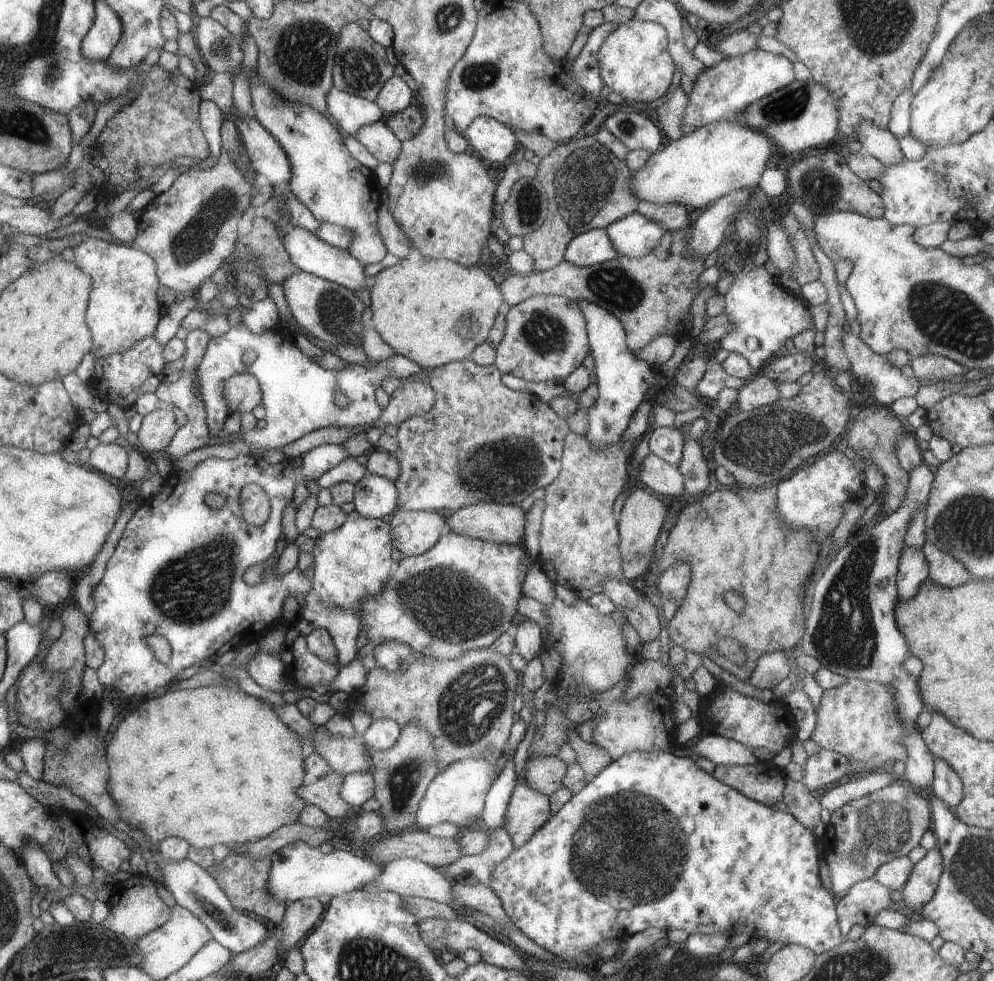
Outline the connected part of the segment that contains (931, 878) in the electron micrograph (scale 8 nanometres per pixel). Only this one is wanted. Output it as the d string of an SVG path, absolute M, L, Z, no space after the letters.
M934 847L924 858L913 864L912 872L901 890L905 902L901 904L910 908L926 904L936 892L943 868L941 850Z

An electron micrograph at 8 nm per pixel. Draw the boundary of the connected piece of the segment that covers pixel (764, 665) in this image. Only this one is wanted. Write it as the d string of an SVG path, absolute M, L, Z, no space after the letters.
M774 651L759 658L755 672L746 682L752 684L758 690L764 690L764 688L773 690L787 676L792 676L790 668L785 652Z

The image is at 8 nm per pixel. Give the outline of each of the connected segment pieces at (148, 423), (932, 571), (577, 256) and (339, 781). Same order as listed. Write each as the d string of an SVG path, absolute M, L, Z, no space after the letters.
M171 407L149 412L143 416L137 432L138 449L151 458L163 454L178 430L178 418Z
M931 539L926 540L921 549L929 564L928 579L934 583L954 588L974 578L959 560L940 550Z
M606 228L592 229L576 235L567 243L563 260L579 267L587 267L606 262L618 255Z
M332 771L317 782L300 787L298 795L303 797L307 804L321 808L330 818L353 818L356 809L352 808L342 795L344 779L339 772Z

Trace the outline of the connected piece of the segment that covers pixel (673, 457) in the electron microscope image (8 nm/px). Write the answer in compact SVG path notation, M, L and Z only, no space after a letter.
M654 427L649 437L649 449L656 456L677 467L683 457L686 436L676 427Z

